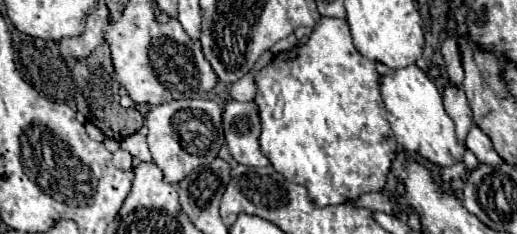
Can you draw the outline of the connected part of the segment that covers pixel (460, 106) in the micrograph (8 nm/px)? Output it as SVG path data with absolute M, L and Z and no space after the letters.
M448 85L444 89L444 107L450 119L456 125L456 139L458 143L464 143L470 127L472 127L472 109L468 107L466 95L462 89L456 89L454 85Z

